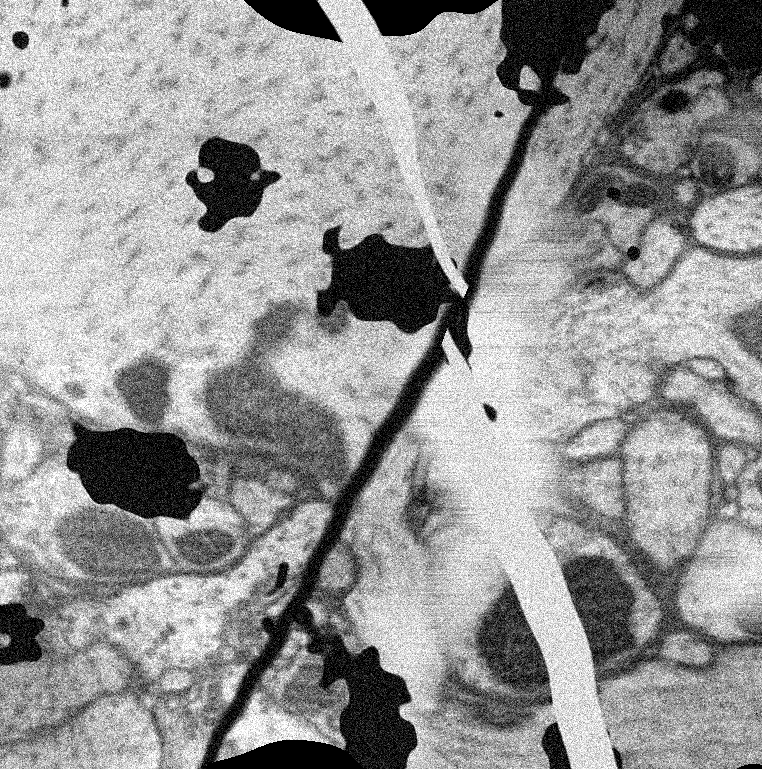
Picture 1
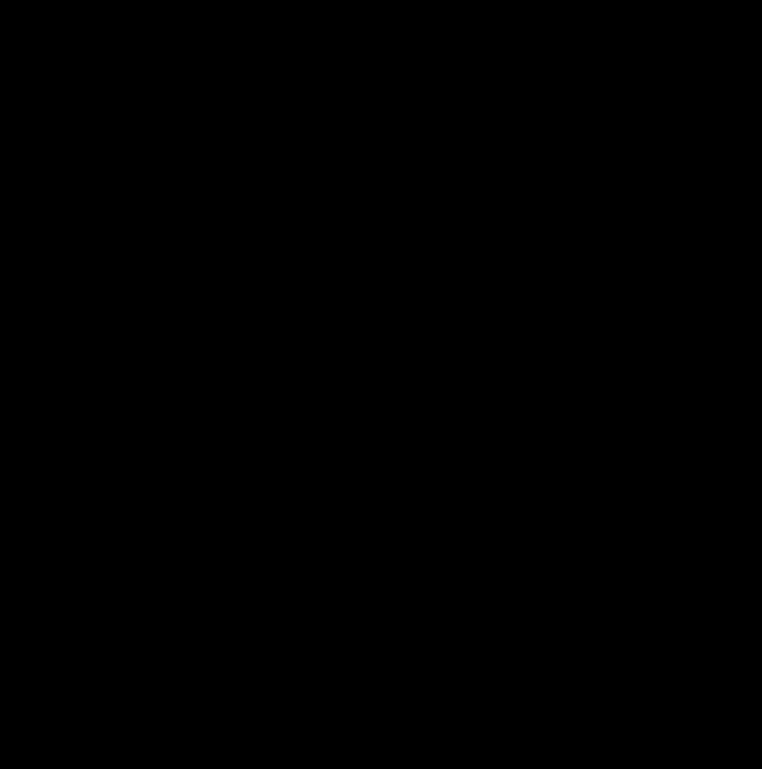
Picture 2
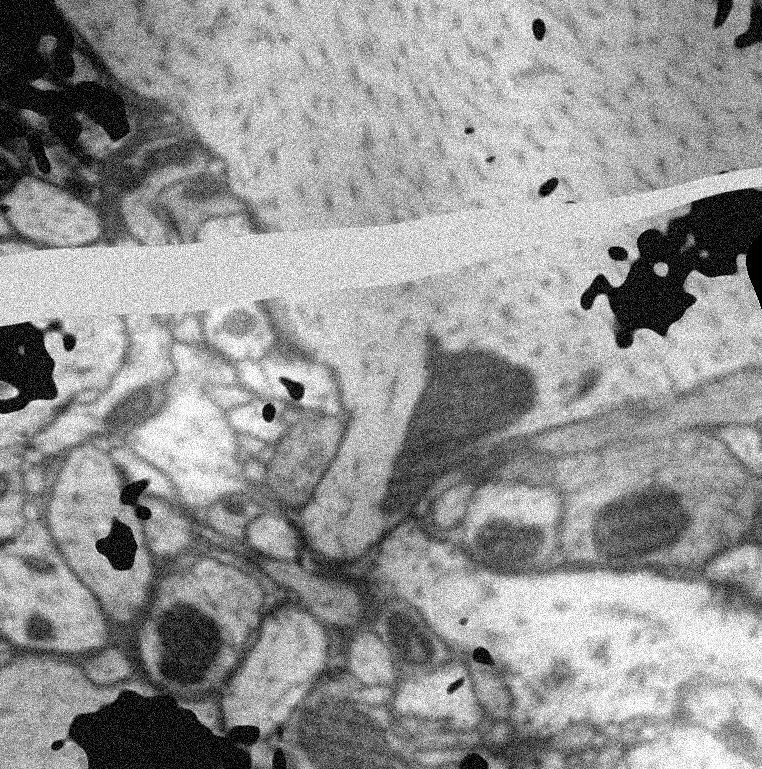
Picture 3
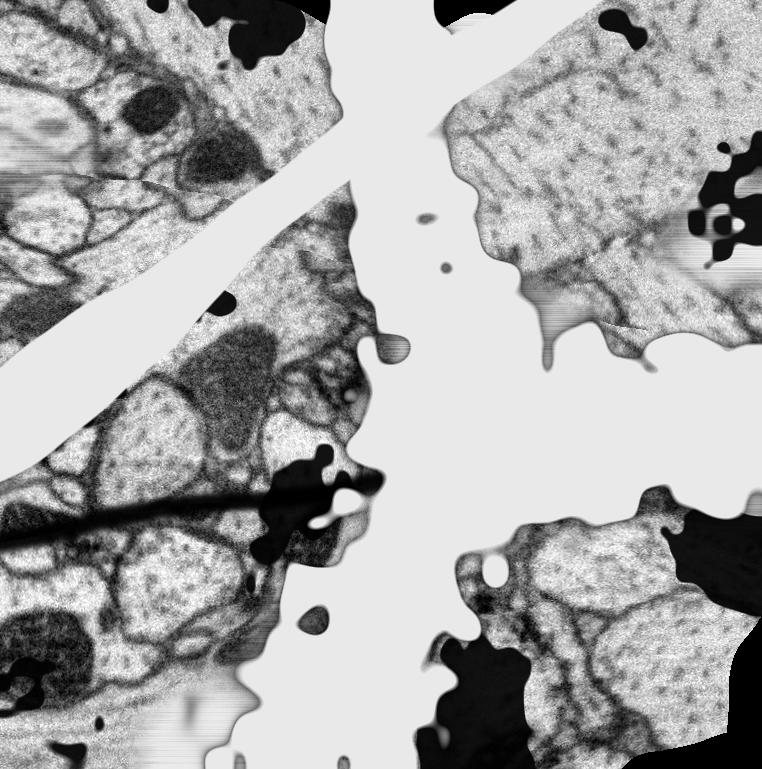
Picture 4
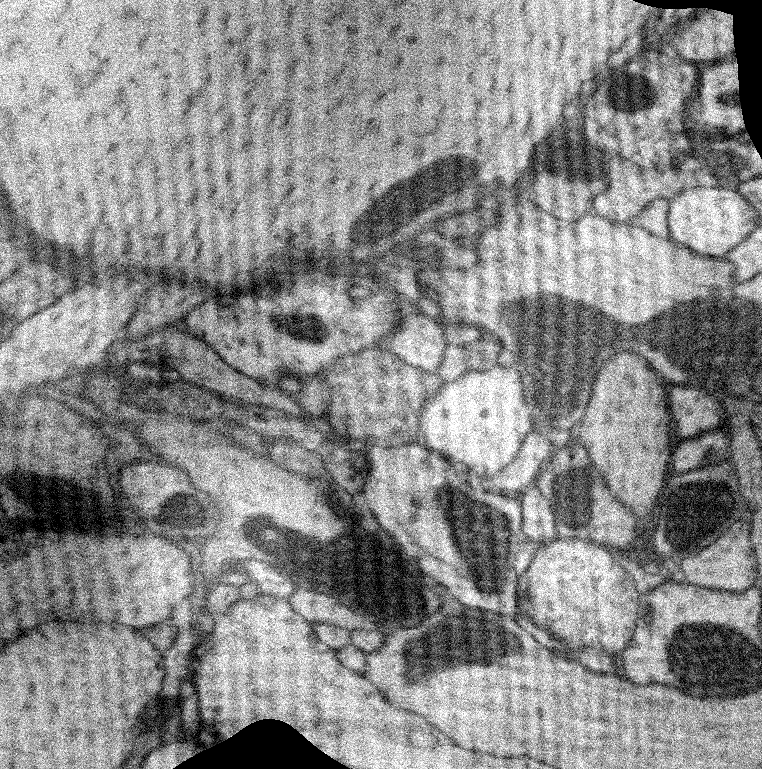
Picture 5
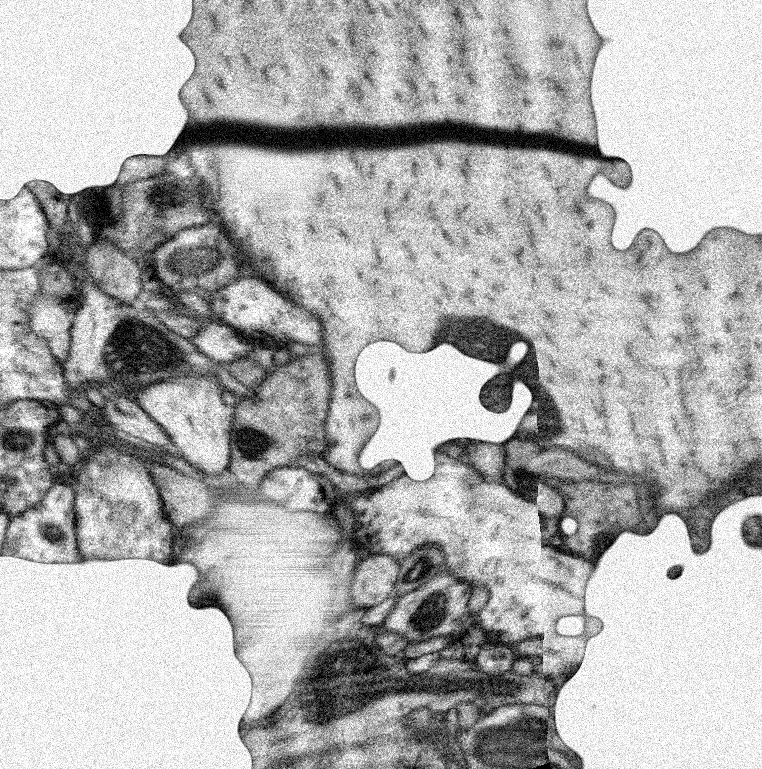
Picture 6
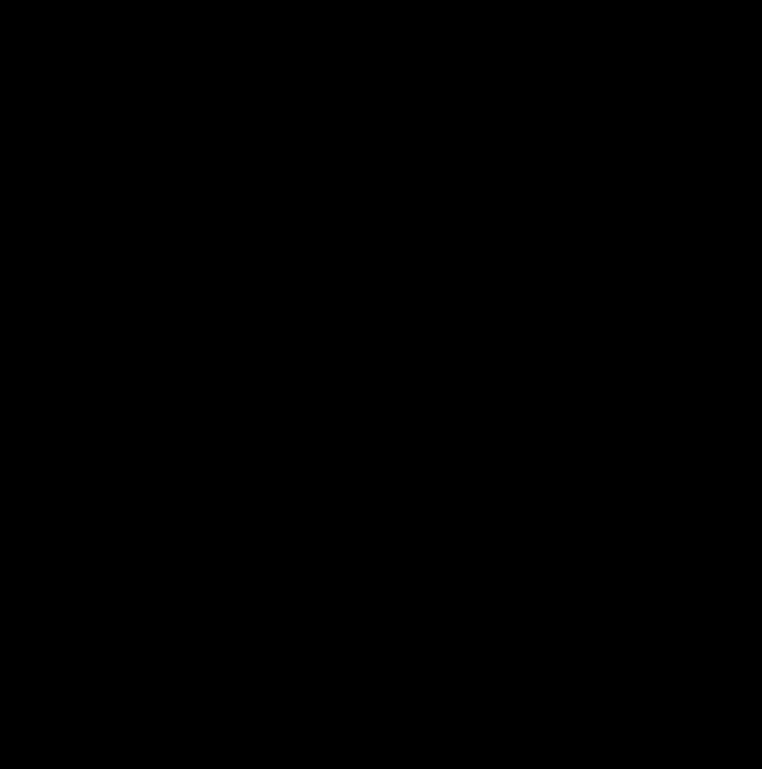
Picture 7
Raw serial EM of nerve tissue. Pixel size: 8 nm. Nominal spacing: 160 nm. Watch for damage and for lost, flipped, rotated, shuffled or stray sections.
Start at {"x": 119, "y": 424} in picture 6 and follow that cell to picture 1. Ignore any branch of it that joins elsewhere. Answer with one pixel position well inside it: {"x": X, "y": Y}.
{"x": 603, "y": 440}

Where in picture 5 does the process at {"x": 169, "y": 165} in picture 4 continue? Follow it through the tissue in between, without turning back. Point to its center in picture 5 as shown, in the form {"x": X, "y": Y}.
{"x": 632, "y": 185}

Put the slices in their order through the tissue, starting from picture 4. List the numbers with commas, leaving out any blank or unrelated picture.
4, 5, 1, 3, 6

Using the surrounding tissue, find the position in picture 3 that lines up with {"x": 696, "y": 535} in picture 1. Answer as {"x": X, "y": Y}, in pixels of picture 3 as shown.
{"x": 77, "y": 547}

